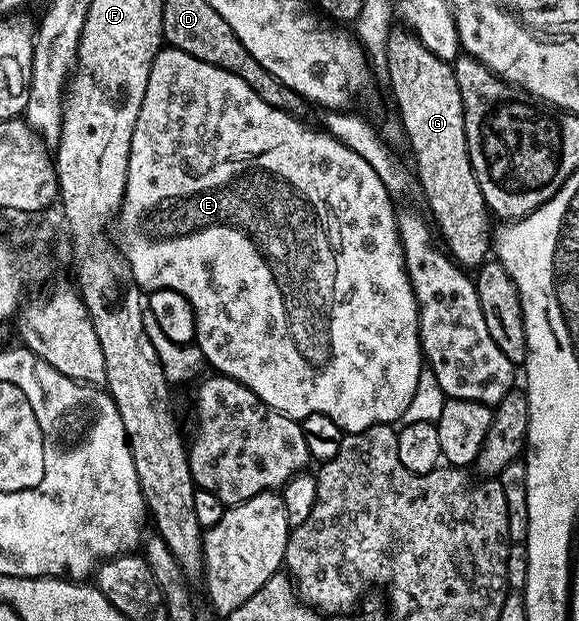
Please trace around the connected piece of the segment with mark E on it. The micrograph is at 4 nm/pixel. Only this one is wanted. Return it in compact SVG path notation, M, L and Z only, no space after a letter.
M165 46L154 57L154 65L150 69L150 77L146 85L146 97L142 97L142 109L138 113L138 121L134 125L134 137L130 137L126 187L118 216L121 243L119 243L119 246L122 248L125 261L128 262L128 268L132 270L132 279L136 282L137 287L147 289L149 292L160 288L176 290L186 297L190 305L193 306L194 317L196 318L194 343L200 347L207 366L212 366L211 370L213 372L229 375L231 379L237 379L242 385L251 389L266 405L270 405L276 411L280 411L297 421L303 421L311 415L325 415L333 419L345 433L365 431L379 423L392 425L402 419L406 407L410 405L422 368L420 312L416 310L416 298L408 280L408 271L404 267L404 250L400 244L400 234L396 224L398 211L397 208L392 208L393 196L389 195L386 185L382 185L378 173L374 173L374 169L370 169L370 165L366 165L366 161L362 161L362 157L358 157L358 153L354 153L354 149L342 145L333 135L329 135L323 129L315 131L314 128L307 127L303 123L304 121L303 118L286 113L282 109L274 109L270 105L266 105L266 101L262 101L262 97L258 97L258 93L254 93L254 89L250 89L250 85L246 85L246 81L242 81L242 77L234 77L234 73L226 73L226 69L218 69L206 61L198 61L198 57L190 57L190 53L180 51L176 47Z

